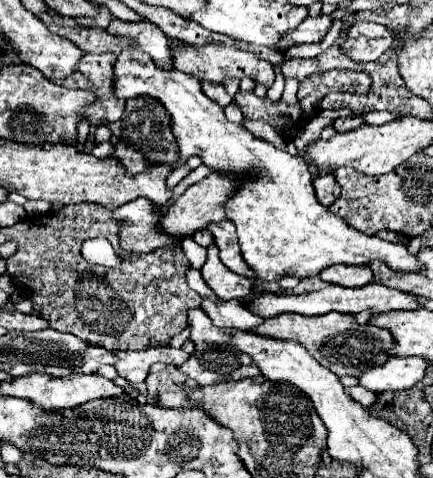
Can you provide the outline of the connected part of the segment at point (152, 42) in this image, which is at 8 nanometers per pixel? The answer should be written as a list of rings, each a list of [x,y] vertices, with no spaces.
[[[111,19],[107,25],[107,31],[111,35],[123,35],[131,37],[139,49],[151,55],[153,61],[171,61],[169,59],[169,39],[163,35],[163,31],[149,23],[149,21],[137,21],[137,23],[125,23],[119,19]]]

